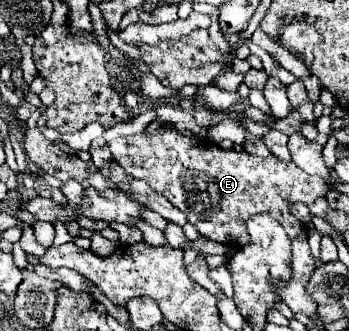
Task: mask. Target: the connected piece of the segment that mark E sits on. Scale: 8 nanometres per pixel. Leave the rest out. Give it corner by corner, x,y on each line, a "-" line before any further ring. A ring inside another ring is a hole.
157,128
151,136
145,134
135,134
135,136
123,136
117,138
109,144
111,148
111,156
113,160
125,168
125,172
133,178
143,178
149,182
149,186
161,194
165,194
165,198
177,206
179,210
185,212
187,220
199,230
199,234
203,234
209,240
221,242
229,248
241,248
245,244
249,244
249,232
247,232
247,218
253,214
269,214
273,216
287,232
289,240
291,240
291,278
285,286
277,284
275,290
281,296
281,300
293,310
293,312
301,312
301,314
311,314
317,310
317,302
313,302
313,298
307,294
307,282
311,278
311,272
315,270
315,258
311,256
309,244
307,244
307,228
291,214
291,204
295,202
305,202
307,206
321,198
327,196
329,192
329,184
319,178
319,176
311,176
307,172
303,172
301,168
297,168
293,162
285,164
281,162
277,156
267,156
267,158
259,158
246,152
235,152
235,150
223,150
219,148
215,142
207,140
207,138
191,138
185,136
177,130
163,130

